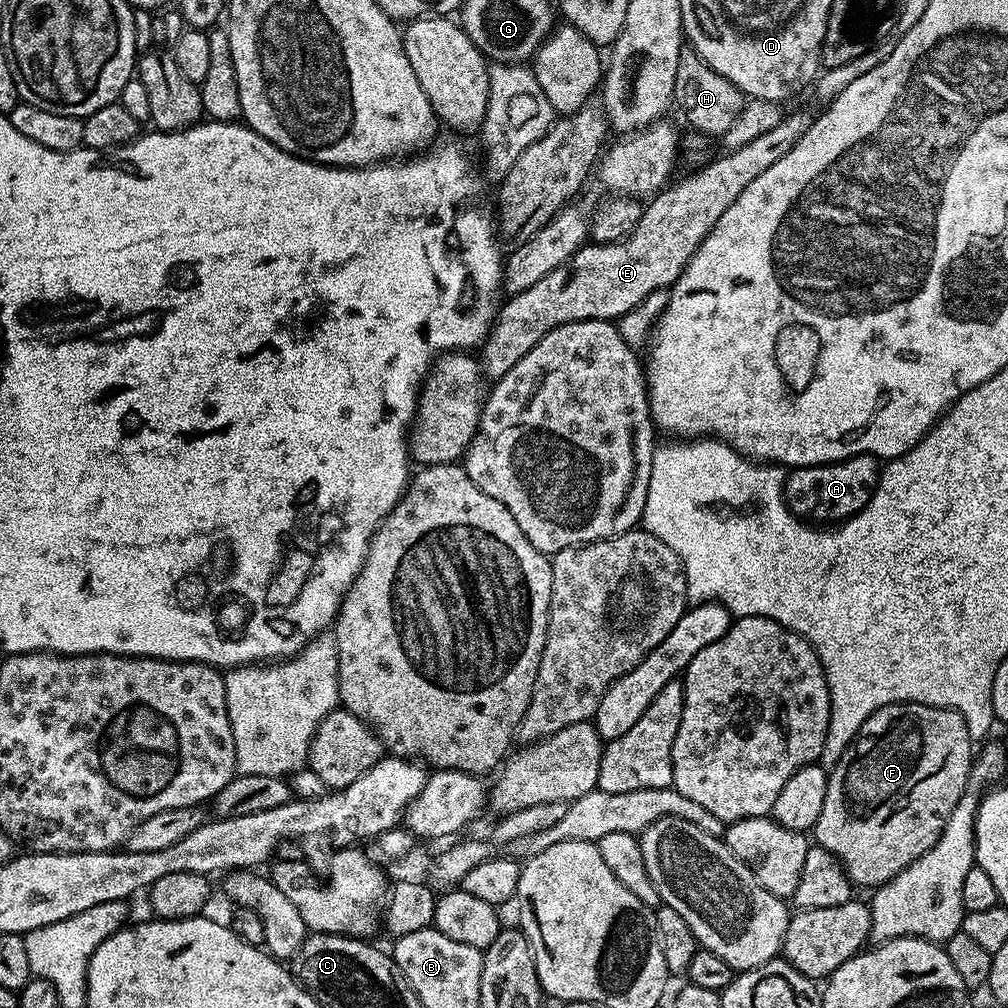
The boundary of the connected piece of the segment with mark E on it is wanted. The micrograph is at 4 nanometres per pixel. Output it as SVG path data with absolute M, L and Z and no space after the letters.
M785 115L774 130L710 161L681 184L673 183L657 192L644 204L638 226L634 226L625 240L616 244L585 243L567 264L558 266L558 270L550 270L550 274L534 282L530 290L508 296L501 303L496 321L478 352L485 377L492 382L502 379L529 350L546 338L546 334L550 334L550 330L558 326L583 320L616 322L634 310L646 294L654 294L654 290L663 288L671 289L698 246L702 246L706 234L710 234L718 218L730 210L730 202L734 202L734 198L738 198L738 194L742 194L742 190L746 190L758 174L770 170L782 154L790 154L809 123L809 117Z

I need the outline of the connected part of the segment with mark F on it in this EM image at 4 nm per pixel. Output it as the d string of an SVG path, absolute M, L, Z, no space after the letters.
M887 704L882 710L870 714L870 718L866 718L866 722L862 722L856 739L848 745L842 758L828 772L826 802L822 802L822 814L818 814L818 822L814 829L815 843L840 859L840 865L843 866L844 873L847 874L853 885L860 887L861 884L862 887L868 888L867 890L879 888L881 884L885 884L890 878L894 878L899 872L906 870L906 866L910 866L910 862L922 858L922 854L926 854L926 850L930 850L934 846L934 842L938 842L938 838L944 833L944 827L954 806L958 806L958 802L964 797L970 784L974 763L974 748L972 752L972 747L974 747L974 741L966 730L966 722L962 718L962 714L949 708L935 708L925 704Z

